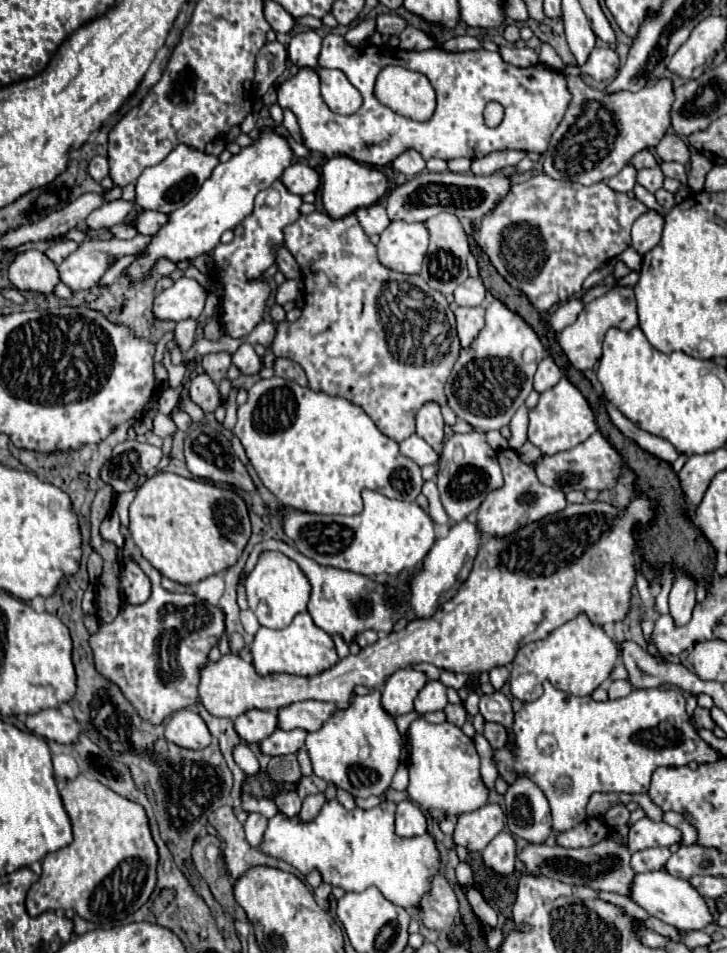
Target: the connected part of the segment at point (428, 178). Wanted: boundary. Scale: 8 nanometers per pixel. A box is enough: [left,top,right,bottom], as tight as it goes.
[388,171,510,221]

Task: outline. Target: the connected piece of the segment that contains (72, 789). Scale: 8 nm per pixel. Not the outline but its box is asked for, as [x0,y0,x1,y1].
[26,775,158,923]

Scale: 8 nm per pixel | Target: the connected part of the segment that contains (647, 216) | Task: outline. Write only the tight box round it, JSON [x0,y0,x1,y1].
[632,209,664,255]

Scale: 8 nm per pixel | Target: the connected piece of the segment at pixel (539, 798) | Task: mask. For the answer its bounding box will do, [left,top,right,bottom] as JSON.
[504,777,552,843]

